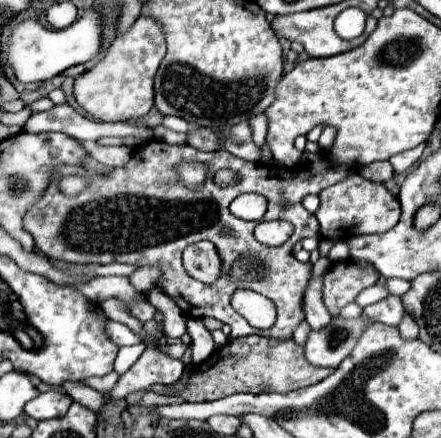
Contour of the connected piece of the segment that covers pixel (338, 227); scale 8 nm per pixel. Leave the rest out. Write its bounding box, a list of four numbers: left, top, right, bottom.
[316,171,400,239]

